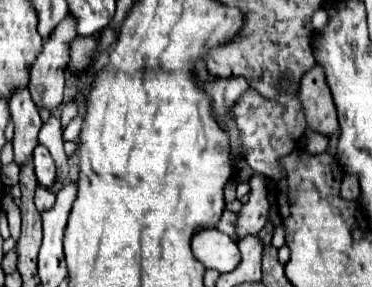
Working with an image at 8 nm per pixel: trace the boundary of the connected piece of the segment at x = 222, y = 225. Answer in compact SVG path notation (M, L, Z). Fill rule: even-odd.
M225 210L223 212L223 216L221 216L221 220L219 220L219 224L215 226L219 232L225 232L225 234L229 234L231 238L235 238L235 222L237 222L237 214L233 214L233 212L229 212L229 210Z

